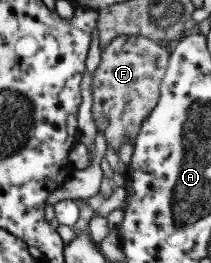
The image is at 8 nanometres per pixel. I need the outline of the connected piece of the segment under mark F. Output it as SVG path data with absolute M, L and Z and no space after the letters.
M120 35L103 48L101 61L91 82L91 94L93 98L92 116L96 124L97 132L106 139L108 148L113 148L116 153L124 142L132 142L136 145L138 132L142 122L148 118L148 114L154 110L158 98L160 98L160 84L168 70L168 60L171 52L160 42L146 38L144 35Z

